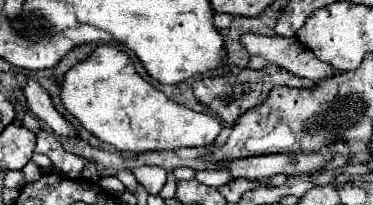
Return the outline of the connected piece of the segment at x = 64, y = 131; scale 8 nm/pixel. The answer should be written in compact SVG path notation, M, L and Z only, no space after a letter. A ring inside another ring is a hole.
M28 80L26 86L22 88L22 92L24 92L24 98L26 98L26 104L28 104L30 112L36 118L40 118L42 122L46 122L58 136L66 136L66 138L76 136L70 122L66 122L64 116L54 108L48 92L38 82Z

